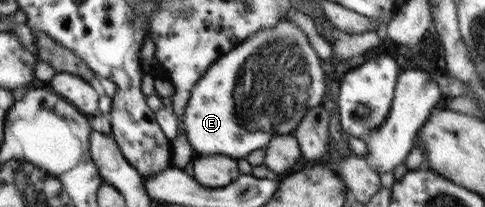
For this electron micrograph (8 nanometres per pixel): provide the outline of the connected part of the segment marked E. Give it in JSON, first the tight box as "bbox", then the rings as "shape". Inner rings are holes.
{"bbox":[183,21,327,158],"shape":[[[278,21],[272,29],[254,33],[218,58],[192,88],[184,110],[183,132],[194,148],[195,157],[222,154],[246,158],[252,151],[265,147],[276,134],[293,133],[309,109],[323,104],[327,81],[322,63],[306,32],[291,21]]]}

